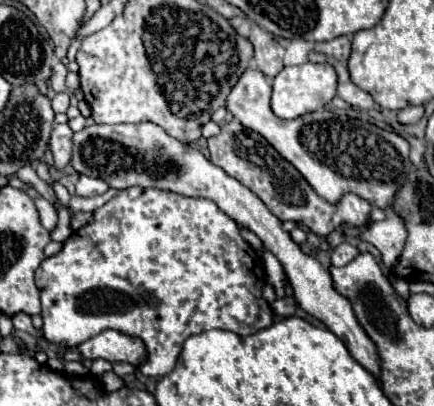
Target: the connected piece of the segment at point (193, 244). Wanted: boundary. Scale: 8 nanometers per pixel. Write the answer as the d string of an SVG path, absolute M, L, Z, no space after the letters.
M131 187L121 191L115 199L111 199L109 203L105 203L103 207L99 207L93 213L93 223L81 227L79 231L73 231L73 235L63 243L63 249L53 255L47 257L39 269L35 271L35 283L41 291L41 305L43 305L43 335L47 341L63 347L63 349L75 349L79 343L83 343L85 339L91 339L93 335L105 331L105 329L115 329L119 333L125 333L129 337L137 337L145 343L147 349L147 359L141 361L137 365L137 369L145 375L145 377L163 377L167 375L175 363L177 357L181 353L181 347L185 343L185 339L189 335L197 335L201 331L207 329L227 329L233 331L241 337L253 335L261 329L267 329L273 323L273 311L269 307L269 303L263 299L261 291L265 287L265 271L263 271L263 261L261 255L257 251L251 249L251 245L241 237L239 233L239 225L227 217L213 201L209 199L191 199L191 197L183 197L171 191L157 191L157 189L141 189L141 187Z

